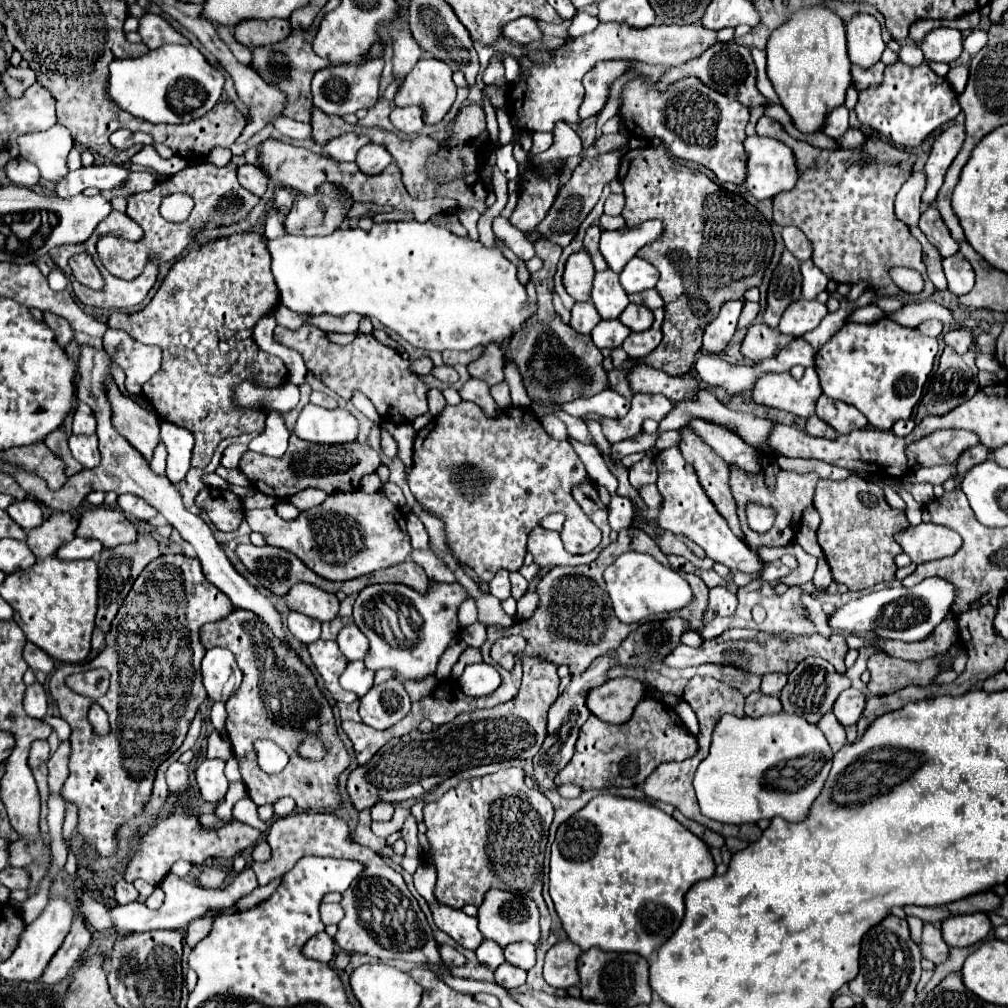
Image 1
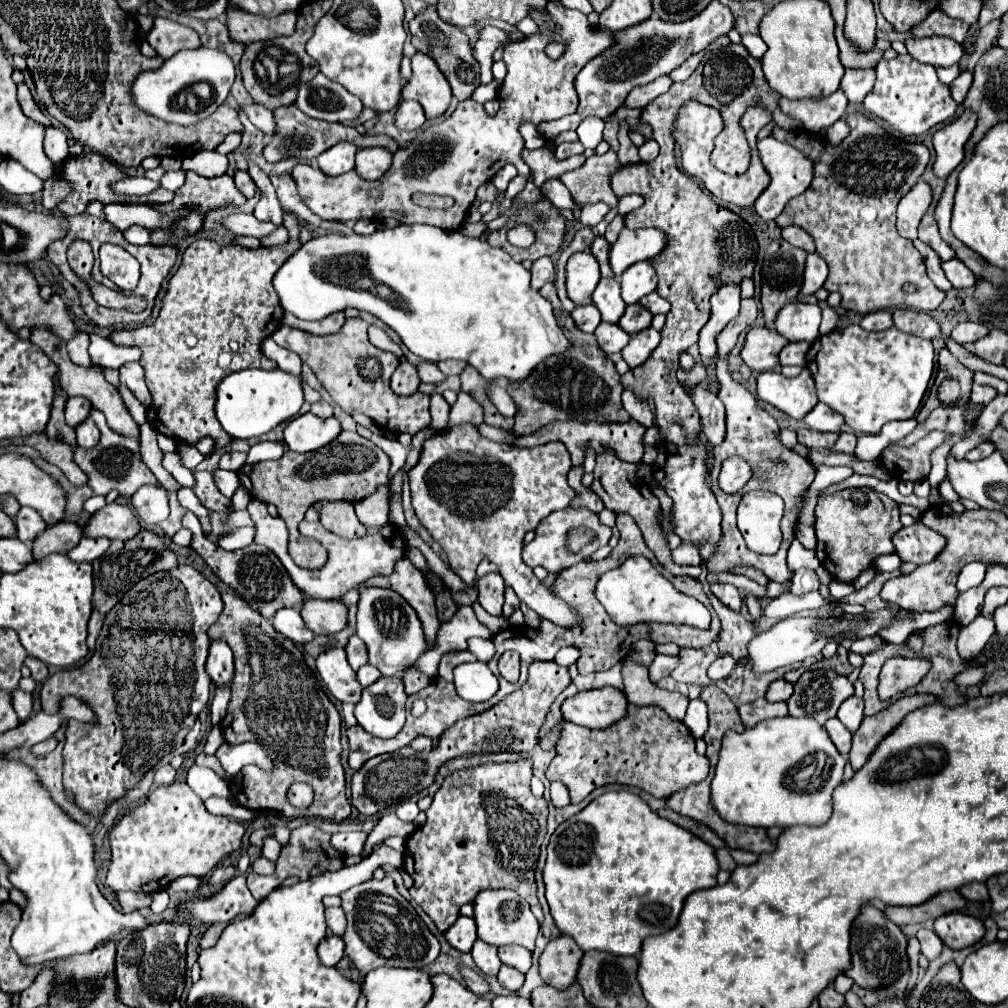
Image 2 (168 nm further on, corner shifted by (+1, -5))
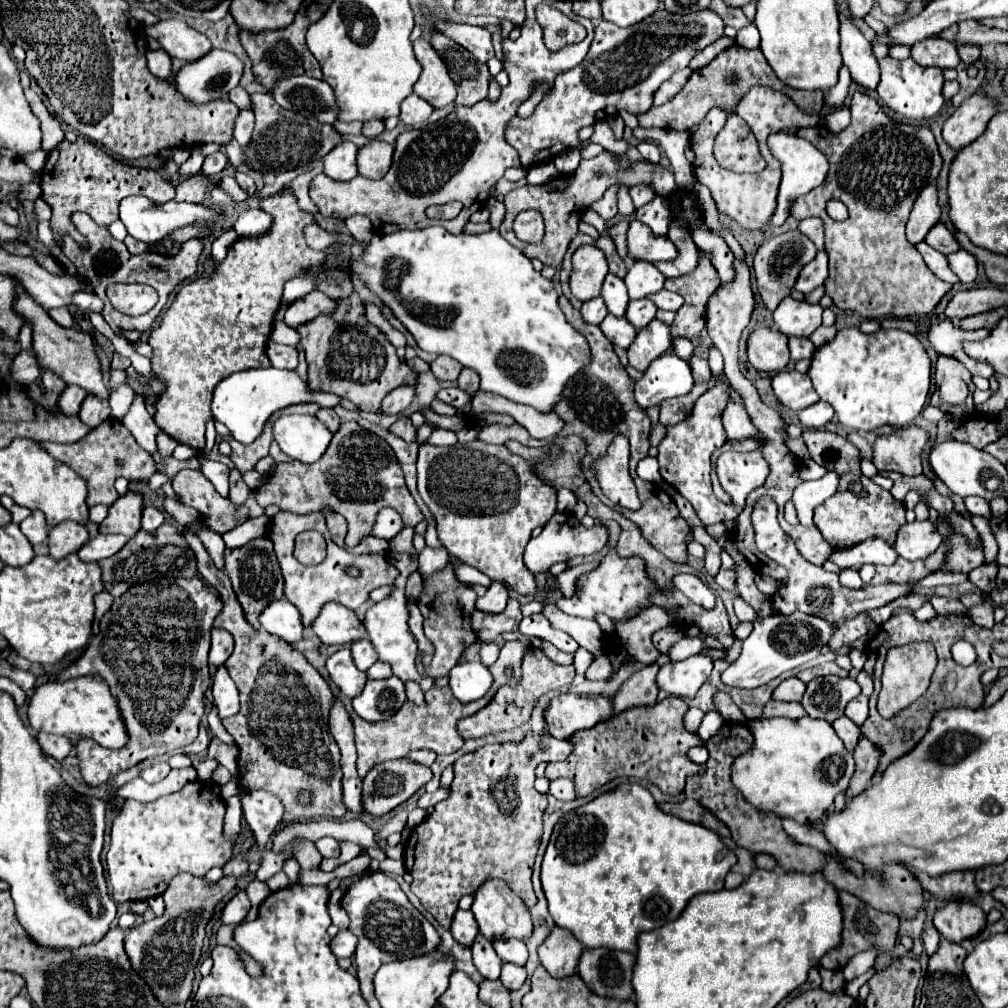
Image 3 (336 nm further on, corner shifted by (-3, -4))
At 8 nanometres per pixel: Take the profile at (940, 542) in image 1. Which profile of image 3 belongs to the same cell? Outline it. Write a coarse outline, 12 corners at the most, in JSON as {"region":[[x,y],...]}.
{"region":[[932,521],[906,523],[894,549],[908,561],[926,559],[942,535]]}

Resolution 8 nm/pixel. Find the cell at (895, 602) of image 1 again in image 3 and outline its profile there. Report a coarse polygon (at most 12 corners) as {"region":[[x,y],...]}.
{"region":[[806,613],[754,621],[722,673],[754,689],[816,659],[834,627]]}

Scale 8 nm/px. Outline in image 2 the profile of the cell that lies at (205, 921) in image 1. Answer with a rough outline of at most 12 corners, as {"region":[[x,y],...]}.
{"region":[[212,924],[200,940],[200,948],[218,942],[224,924]]}

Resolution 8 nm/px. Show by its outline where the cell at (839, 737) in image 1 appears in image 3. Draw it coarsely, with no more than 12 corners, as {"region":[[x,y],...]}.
{"region":[[846,715],[832,723],[848,751],[854,751],[860,729]]}

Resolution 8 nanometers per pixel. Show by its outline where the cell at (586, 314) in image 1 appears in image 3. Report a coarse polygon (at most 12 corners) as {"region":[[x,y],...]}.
{"region":[[600,297],[582,305],[582,317],[590,325],[600,325],[608,315]]}

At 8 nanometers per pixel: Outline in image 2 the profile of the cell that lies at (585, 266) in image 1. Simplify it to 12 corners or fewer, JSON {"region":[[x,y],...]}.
{"region":[[570,256],[566,266],[568,298],[592,304],[600,280],[596,258]]}

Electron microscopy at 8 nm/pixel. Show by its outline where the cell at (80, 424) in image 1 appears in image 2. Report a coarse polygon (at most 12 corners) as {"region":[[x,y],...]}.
{"region":[[80,396],[68,398],[66,422],[76,428],[88,418],[92,404]]}

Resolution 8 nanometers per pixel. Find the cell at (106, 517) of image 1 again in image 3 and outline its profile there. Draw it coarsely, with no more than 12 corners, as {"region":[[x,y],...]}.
{"region":[[128,491],[110,505],[98,531],[134,537],[142,495]]}

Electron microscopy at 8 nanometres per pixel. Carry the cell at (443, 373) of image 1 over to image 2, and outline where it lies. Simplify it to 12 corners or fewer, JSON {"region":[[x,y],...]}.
{"region":[[432,362],[416,366],[422,382],[436,384],[444,374]]}

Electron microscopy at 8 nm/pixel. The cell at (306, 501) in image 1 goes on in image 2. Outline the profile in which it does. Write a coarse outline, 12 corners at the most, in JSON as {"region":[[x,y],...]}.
{"region":[[320,502],[322,526],[340,538],[366,536],[354,506]]}

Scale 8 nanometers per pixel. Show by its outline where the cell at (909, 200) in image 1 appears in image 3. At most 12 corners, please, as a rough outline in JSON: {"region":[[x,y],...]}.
{"region":[[936,185],[922,189],[906,223],[912,245],[940,219]]}

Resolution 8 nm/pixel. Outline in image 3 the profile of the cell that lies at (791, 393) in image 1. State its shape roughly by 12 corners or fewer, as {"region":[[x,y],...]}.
{"region":[[798,371],[776,373],[776,399],[792,411],[818,401],[810,377]]}

